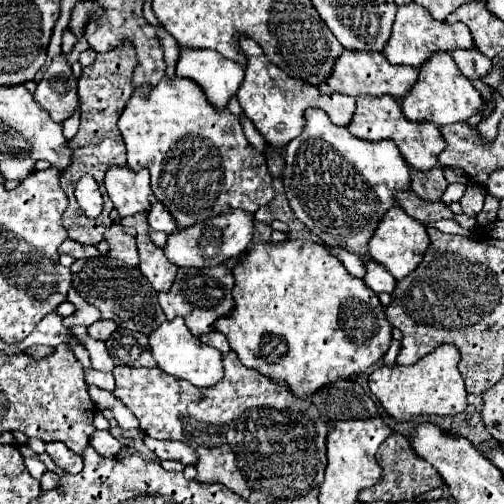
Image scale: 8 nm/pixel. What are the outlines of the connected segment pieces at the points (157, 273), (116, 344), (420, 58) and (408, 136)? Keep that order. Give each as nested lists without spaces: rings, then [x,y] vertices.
[[[135,214],[133,218],[123,218],[123,226],[133,226],[137,230],[137,244],[139,244],[139,270],[151,282],[157,292],[169,292],[177,274],[177,266],[173,266],[161,248],[151,244],[147,236],[147,214]]]
[[[115,330],[111,338],[105,342],[109,356],[119,366],[147,366],[157,368],[157,362],[153,360],[149,338],[141,332],[131,330]]]
[[[407,4],[407,6],[399,6],[397,16],[395,16],[395,24],[393,24],[393,34],[389,38],[389,46],[385,48],[385,58],[391,64],[407,64],[407,66],[423,66],[433,52],[451,52],[451,50],[473,50],[473,38],[469,34],[469,28],[461,22],[457,24],[447,24],[447,22],[437,22],[433,18],[429,18],[429,12],[423,6],[415,6],[415,4]]]
[[[357,98],[357,114],[353,116],[353,122],[347,126],[347,130],[361,140],[393,140],[407,164],[421,172],[437,168],[437,156],[447,146],[445,138],[441,136],[439,128],[433,126],[433,122],[409,122],[395,98]]]

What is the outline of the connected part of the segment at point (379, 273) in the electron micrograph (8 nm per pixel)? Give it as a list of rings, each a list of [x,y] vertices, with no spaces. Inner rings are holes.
[[[365,262],[365,266],[367,266],[367,276],[363,278],[365,284],[377,294],[381,294],[381,292],[393,294],[395,286],[397,286],[397,280],[377,262]]]

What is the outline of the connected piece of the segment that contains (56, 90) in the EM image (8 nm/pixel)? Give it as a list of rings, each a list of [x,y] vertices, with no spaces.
[[[63,54],[53,58],[51,66],[45,70],[41,82],[37,84],[33,98],[57,122],[67,120],[75,112],[79,104],[77,80]]]

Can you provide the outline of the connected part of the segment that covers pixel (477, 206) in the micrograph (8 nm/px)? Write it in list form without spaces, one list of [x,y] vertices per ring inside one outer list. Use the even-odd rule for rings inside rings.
[[[477,182],[467,184],[467,190],[465,190],[463,198],[459,200],[459,204],[463,206],[463,212],[467,216],[477,216],[483,208],[483,202],[485,202],[485,188]]]

